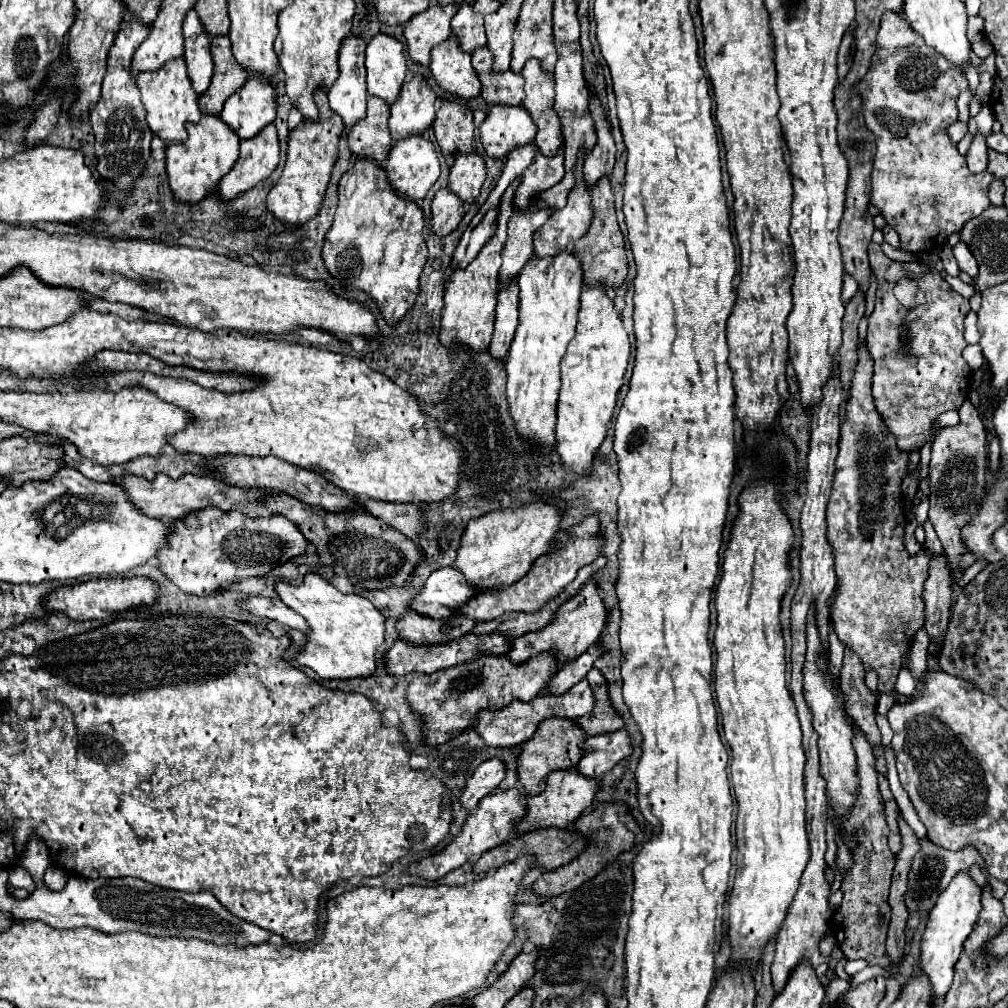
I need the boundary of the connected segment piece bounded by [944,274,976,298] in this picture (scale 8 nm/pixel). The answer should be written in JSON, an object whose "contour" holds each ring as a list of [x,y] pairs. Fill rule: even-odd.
{"contour":[[[946,274],[946,276],[944,276],[944,280],[946,280],[946,282],[948,282],[948,284],[950,284],[950,286],[960,294],[960,296],[964,296],[964,298],[974,296],[974,292],[976,292],[970,284],[964,284],[960,278],[954,278],[954,276],[948,276],[948,274]]]}

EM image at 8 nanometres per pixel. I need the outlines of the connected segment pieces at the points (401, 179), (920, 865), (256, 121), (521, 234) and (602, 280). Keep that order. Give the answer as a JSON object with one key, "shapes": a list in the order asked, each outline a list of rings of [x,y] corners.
{"shapes":[[[[412,136],[408,140],[396,142],[394,148],[390,150],[386,162],[382,164],[382,168],[388,174],[388,180],[392,184],[392,188],[396,188],[398,194],[406,196],[412,202],[420,202],[426,198],[428,190],[432,188],[432,184],[438,180],[440,176],[440,164],[438,164],[438,154],[432,142],[424,140],[422,136]]],[[[920,838],[920,850],[912,860],[910,872],[908,872],[908,890],[906,890],[906,906],[908,912],[920,912],[920,916],[926,916],[928,910],[934,906],[934,900],[938,898],[938,894],[942,890],[946,890],[946,886],[952,882],[954,874],[968,870],[972,864],[982,864],[984,860],[980,858],[980,854],[974,848],[964,848],[960,852],[950,852],[944,850],[936,844],[932,844],[928,838]]],[[[248,78],[248,82],[232,94],[220,112],[220,120],[226,122],[240,140],[254,138],[264,126],[276,118],[274,88],[262,78]]],[[[532,204],[528,210],[512,212],[512,218],[508,222],[508,240],[502,250],[502,268],[500,268],[500,282],[510,284],[520,270],[526,266],[526,262],[534,254],[532,236],[534,232],[548,220],[552,212],[550,210],[536,210]]],[[[606,176],[592,188],[590,208],[592,208],[590,230],[586,232],[584,238],[572,244],[572,254],[580,258],[584,286],[604,286],[604,288],[618,290],[624,284],[624,278],[628,274],[628,262],[626,262],[626,250],[624,250],[624,236],[616,220],[614,194],[610,190],[610,182]]]]}

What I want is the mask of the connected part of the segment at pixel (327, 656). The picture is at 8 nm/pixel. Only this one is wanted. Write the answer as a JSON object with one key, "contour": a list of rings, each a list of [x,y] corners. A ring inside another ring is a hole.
{"contour":[[[308,572],[302,584],[276,582],[278,598],[304,616],[310,630],[306,644],[294,654],[298,664],[312,668],[320,678],[366,678],[374,672],[374,652],[384,640],[384,616],[358,594],[342,594],[318,574]]]}

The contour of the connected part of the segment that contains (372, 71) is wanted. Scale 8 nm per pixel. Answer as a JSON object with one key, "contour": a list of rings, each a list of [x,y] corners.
{"contour":[[[386,34],[374,36],[366,48],[366,70],[368,94],[392,106],[398,100],[408,72],[402,44]]]}

